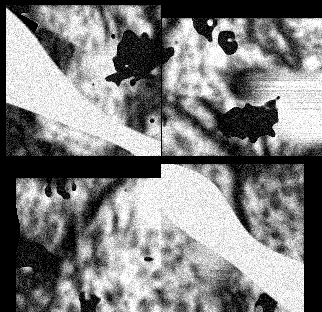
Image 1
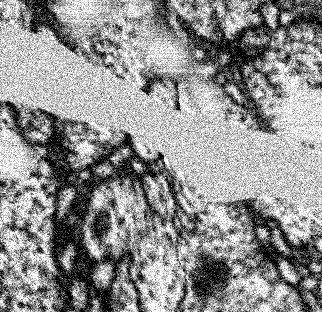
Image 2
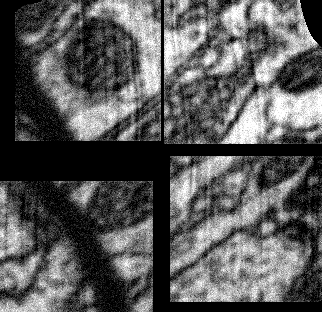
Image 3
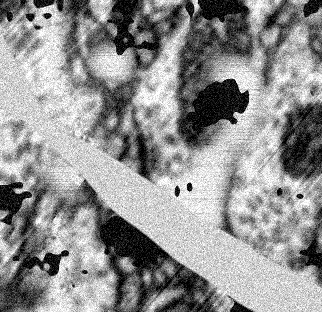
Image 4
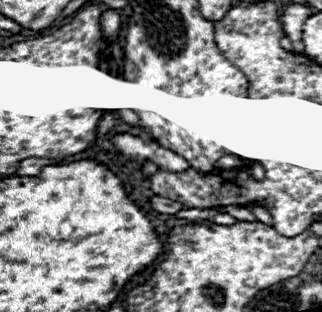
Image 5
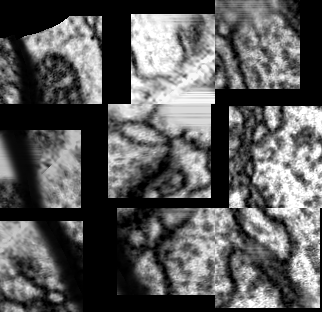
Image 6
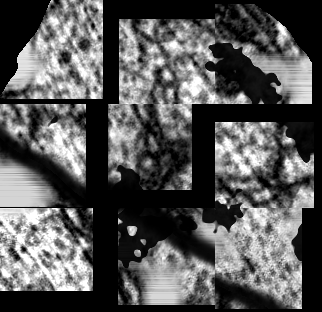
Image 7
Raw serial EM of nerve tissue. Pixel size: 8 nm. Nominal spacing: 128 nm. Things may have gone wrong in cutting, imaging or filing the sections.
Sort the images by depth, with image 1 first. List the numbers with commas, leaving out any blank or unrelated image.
1, 5, 7, 2, 6, 4, 3

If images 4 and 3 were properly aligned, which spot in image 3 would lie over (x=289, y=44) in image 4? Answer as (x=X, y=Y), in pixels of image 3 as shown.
(x=181, y=43)

